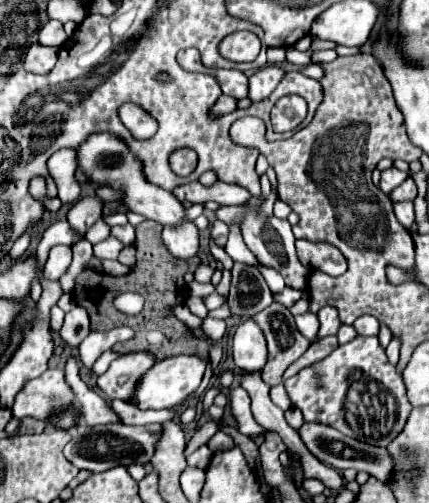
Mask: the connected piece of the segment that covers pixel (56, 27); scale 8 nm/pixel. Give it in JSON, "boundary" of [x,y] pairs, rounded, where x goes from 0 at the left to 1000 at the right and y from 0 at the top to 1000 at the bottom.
{"boundary":[[[110,40],[91,64],[91,83],[105,91],[133,91],[142,95],[156,80],[156,68],[147,60],[147,48],[138,40]]]}

